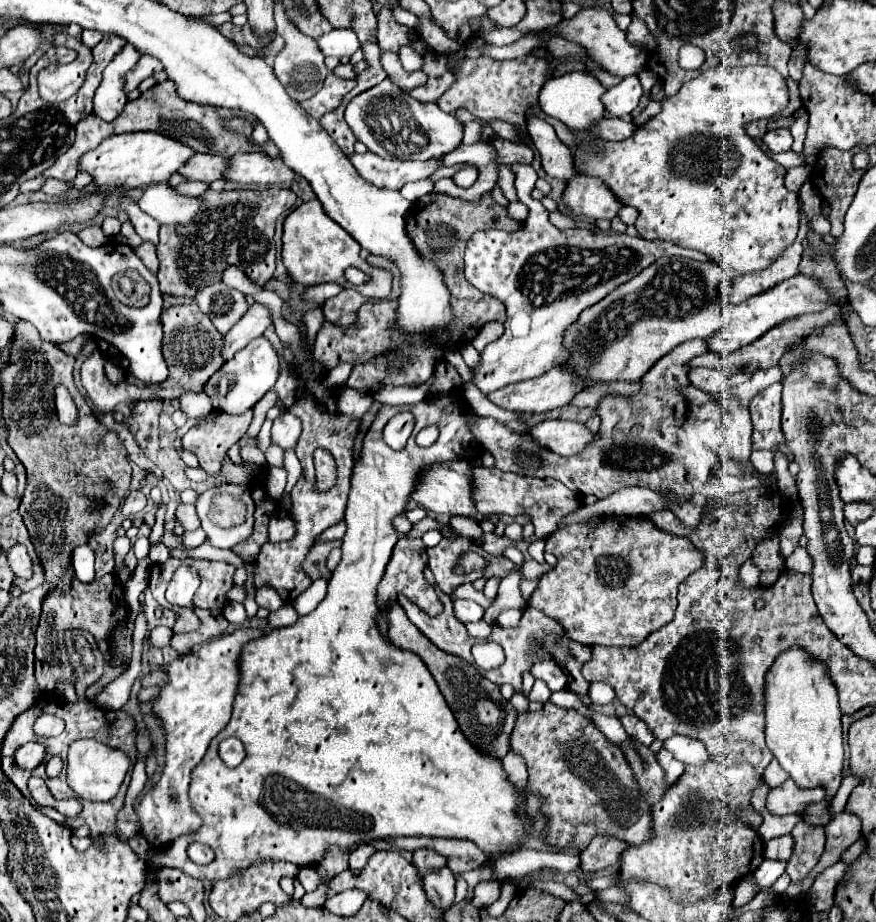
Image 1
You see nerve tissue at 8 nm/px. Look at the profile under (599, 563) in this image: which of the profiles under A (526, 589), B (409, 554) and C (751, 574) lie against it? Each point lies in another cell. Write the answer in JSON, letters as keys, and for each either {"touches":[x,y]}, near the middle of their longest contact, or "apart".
{"A":{"touches":[533,591]},"B":"apart","C":"apart"}

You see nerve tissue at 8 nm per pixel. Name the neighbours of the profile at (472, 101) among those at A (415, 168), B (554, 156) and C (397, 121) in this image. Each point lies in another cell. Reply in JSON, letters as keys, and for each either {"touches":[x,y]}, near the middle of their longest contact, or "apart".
{"A":"apart","B":{"touches":[524,123]},"C":{"touches":[443,109]}}

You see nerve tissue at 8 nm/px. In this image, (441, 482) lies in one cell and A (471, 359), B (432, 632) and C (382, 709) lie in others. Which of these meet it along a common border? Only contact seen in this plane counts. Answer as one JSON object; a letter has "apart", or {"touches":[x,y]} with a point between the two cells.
{"A":"apart","B":"apart","C":{"touches":[433,464]}}

